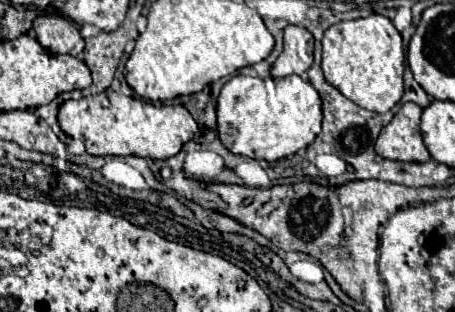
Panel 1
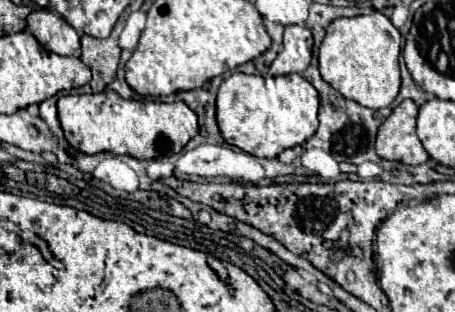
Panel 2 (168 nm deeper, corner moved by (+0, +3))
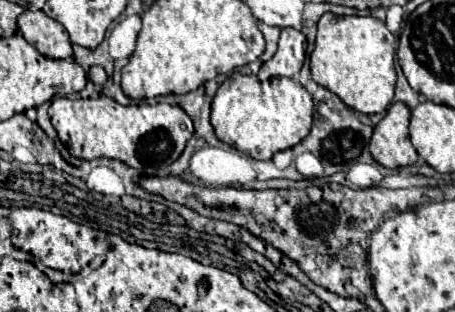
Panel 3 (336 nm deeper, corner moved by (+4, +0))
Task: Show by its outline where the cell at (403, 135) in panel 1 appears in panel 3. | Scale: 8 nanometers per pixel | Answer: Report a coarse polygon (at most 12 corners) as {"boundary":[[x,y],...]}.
{"boundary":[[389,106],[371,136],[385,168],[419,160],[409,140],[411,110]]}

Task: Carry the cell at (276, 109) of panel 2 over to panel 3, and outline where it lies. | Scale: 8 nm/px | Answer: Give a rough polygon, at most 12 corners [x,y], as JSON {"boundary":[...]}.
{"boundary":[[233,72],[211,102],[221,142],[255,160],[309,134],[311,94]]}

